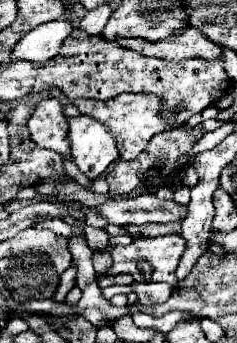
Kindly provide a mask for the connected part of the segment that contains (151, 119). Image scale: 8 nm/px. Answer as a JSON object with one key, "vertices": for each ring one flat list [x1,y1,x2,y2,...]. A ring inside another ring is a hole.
{"vertices":[[122,94,110,100,88,100,88,98,78,98,74,100,74,106,80,110,80,114,88,114,94,116,96,120,100,120,102,124,106,124,110,128,110,132,116,138,118,150,120,150,120,158,122,160,134,160,144,148,146,144,152,140,152,136,164,132,166,128,176,128,176,122,166,122,166,118,162,118,162,98,154,96,154,94]]}

